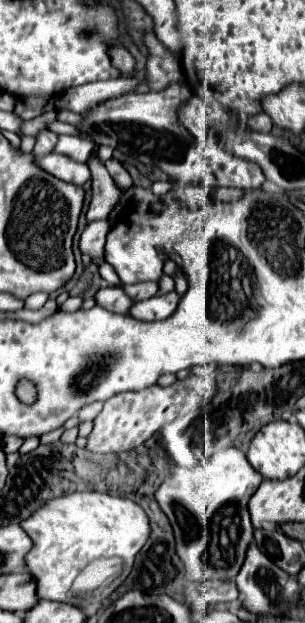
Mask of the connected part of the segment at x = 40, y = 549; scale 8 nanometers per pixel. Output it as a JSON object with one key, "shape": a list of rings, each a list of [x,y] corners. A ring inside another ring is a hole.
{"shape":[[[73,492],[53,498],[23,520],[21,528],[33,540],[33,548],[25,556],[25,566],[37,582],[37,596],[55,602],[67,602],[73,580],[91,560],[117,556],[127,570],[133,564],[133,556],[149,538],[149,518],[143,508],[129,498],[103,492]]]}

